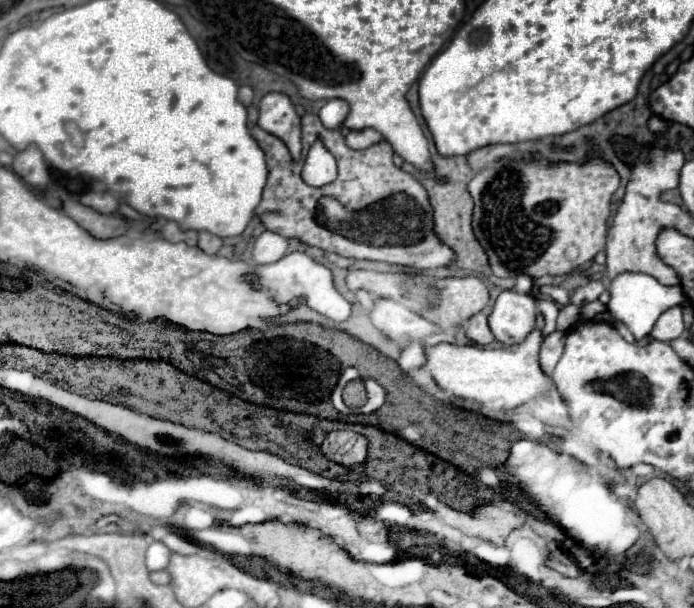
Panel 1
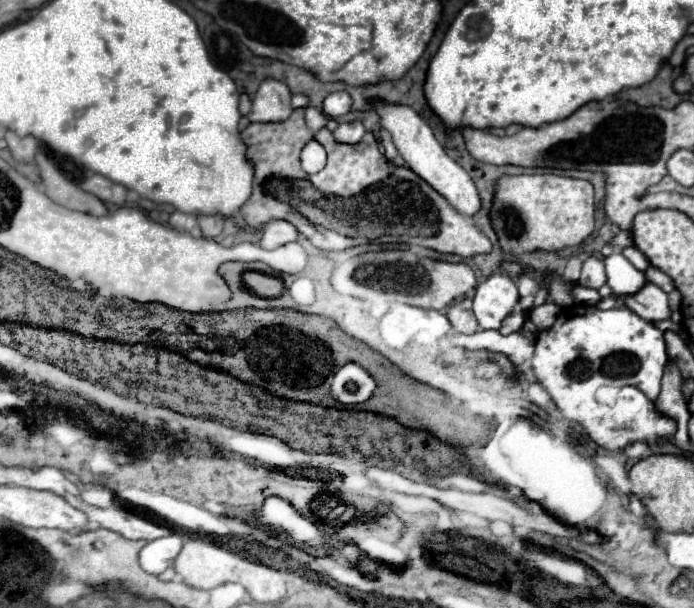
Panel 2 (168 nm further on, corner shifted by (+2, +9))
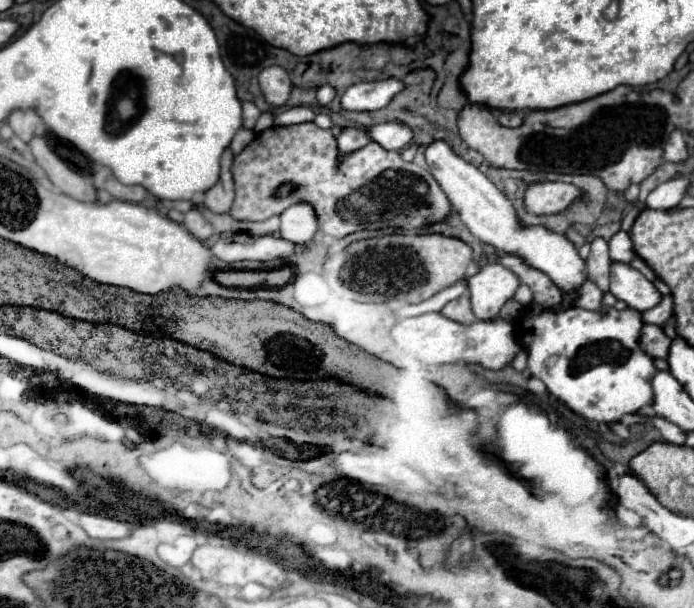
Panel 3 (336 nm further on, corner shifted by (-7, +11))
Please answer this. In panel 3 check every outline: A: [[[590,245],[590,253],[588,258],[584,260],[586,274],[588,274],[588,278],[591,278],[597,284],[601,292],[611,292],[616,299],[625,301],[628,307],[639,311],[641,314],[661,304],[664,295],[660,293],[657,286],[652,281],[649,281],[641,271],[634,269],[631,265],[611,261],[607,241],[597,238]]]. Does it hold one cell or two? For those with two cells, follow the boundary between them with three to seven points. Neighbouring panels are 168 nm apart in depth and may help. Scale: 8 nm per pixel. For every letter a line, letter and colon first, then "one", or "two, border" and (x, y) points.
A: two, border (612, 262), (609, 267), (608, 290)

